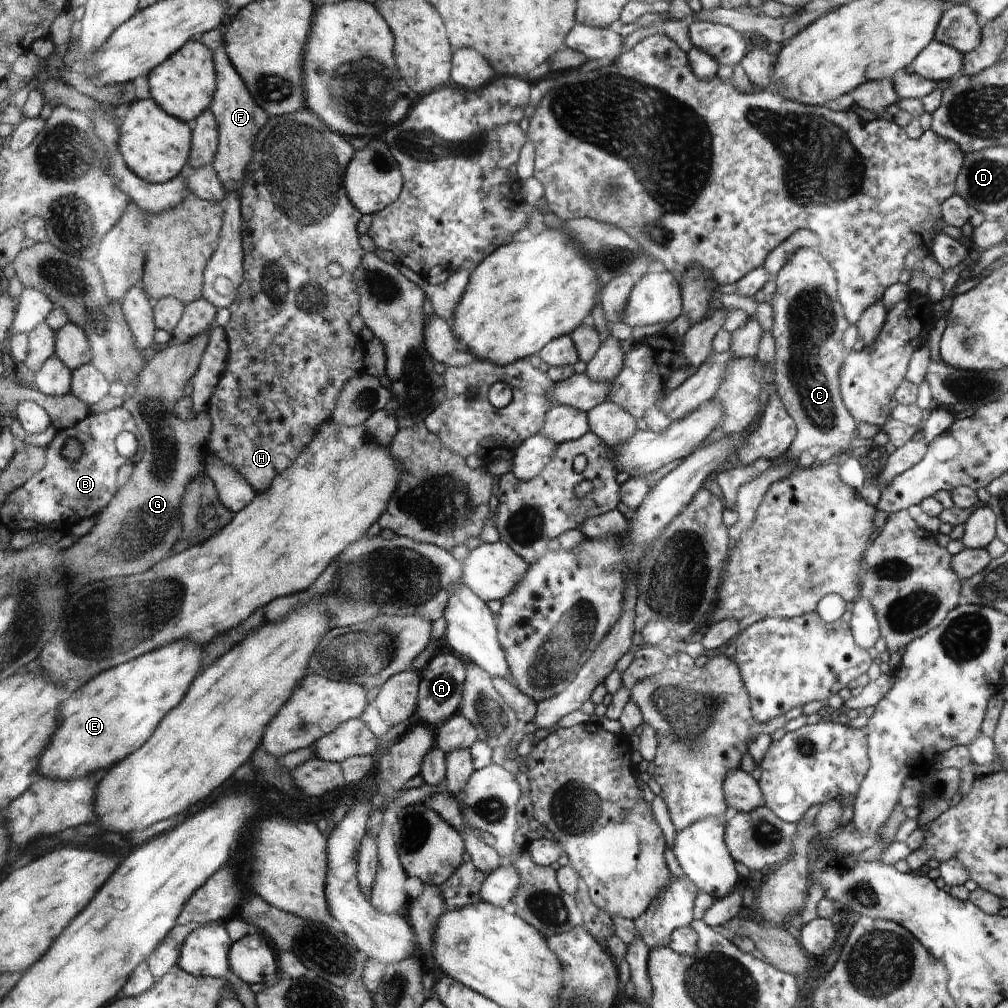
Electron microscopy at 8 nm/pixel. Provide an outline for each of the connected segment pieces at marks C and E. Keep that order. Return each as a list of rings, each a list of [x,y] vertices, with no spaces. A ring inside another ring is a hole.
[[[799,247],[774,276],[777,289],[771,300],[773,310],[772,336],[775,340],[774,384],[796,423],[797,434],[786,455],[786,462],[773,464],[758,477],[739,488],[736,506],[738,520],[730,527],[730,536],[738,542],[750,528],[757,508],[766,491],[779,480],[790,476],[805,452],[813,453],[823,447],[846,450],[856,432],[856,418],[850,416],[841,396],[841,368],[847,349],[842,336],[848,330],[849,319],[836,298],[836,270],[814,248]]]
[[[194,640],[168,644],[80,688],[64,704],[64,718],[52,746],[42,756],[42,772],[52,778],[78,778],[122,762],[140,750],[158,730],[160,722],[188,696],[204,662],[204,646]],[[68,772],[68,774],[66,774]]]

